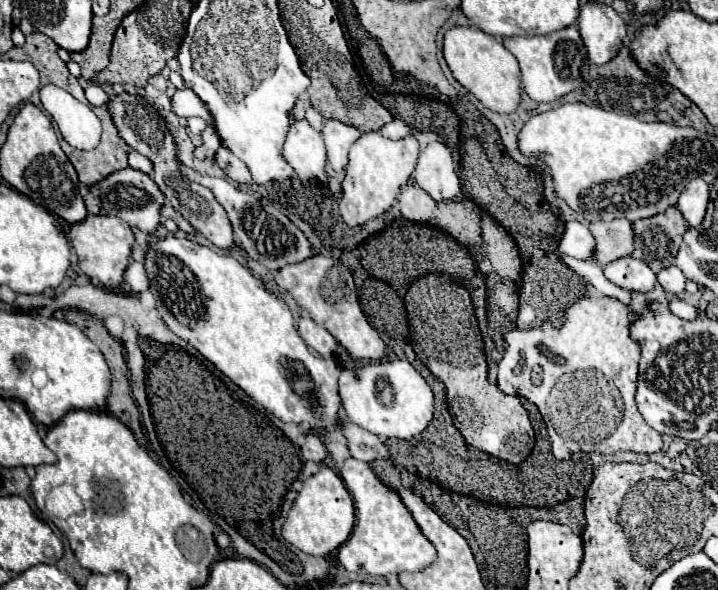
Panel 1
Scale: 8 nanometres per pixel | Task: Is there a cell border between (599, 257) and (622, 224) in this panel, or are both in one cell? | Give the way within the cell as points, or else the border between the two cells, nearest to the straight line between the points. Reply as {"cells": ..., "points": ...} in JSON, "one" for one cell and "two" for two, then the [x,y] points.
{"cells":"one","points":[[612,241]]}

